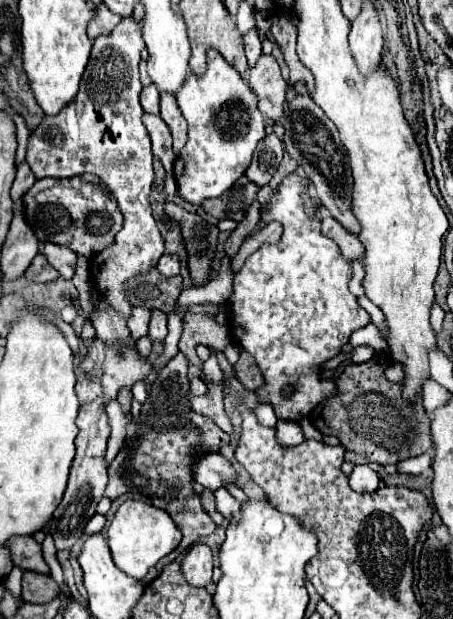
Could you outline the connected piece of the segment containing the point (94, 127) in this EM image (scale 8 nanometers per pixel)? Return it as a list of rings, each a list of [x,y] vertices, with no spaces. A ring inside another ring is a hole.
[[[125,17],[111,35],[97,37],[93,41],[85,77],[73,103],[77,125],[39,125],[31,133],[27,145],[27,163],[35,179],[65,179],[83,173],[95,173],[119,203],[119,209],[125,217],[123,229],[117,233],[113,245],[105,247],[91,259],[91,281],[111,309],[123,319],[129,319],[131,315],[131,303],[127,299],[125,285],[133,277],[151,271],[165,253],[165,243],[149,205],[153,153],[147,129],[141,123],[143,107],[139,103],[139,61],[143,47],[145,43],[141,39],[141,25],[135,23],[133,17]]]

